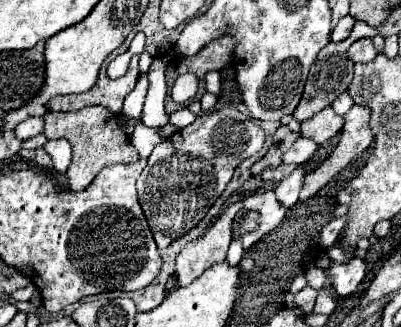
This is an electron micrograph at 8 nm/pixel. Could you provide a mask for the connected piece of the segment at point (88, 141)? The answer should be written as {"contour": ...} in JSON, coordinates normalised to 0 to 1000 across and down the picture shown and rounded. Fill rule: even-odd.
{"contour":[[[217,324],[192,343],[117,343],[107,367],[112,367],[107,410],[117,422],[162,422],[182,453],[182,489],[167,520],[167,544],[177,581],[187,587],[212,581],[257,508],[297,502],[297,495],[322,502],[347,483],[342,459],[322,434],[322,416],[312,416],[292,367],[292,349],[272,343],[272,330],[262,324]]]}

